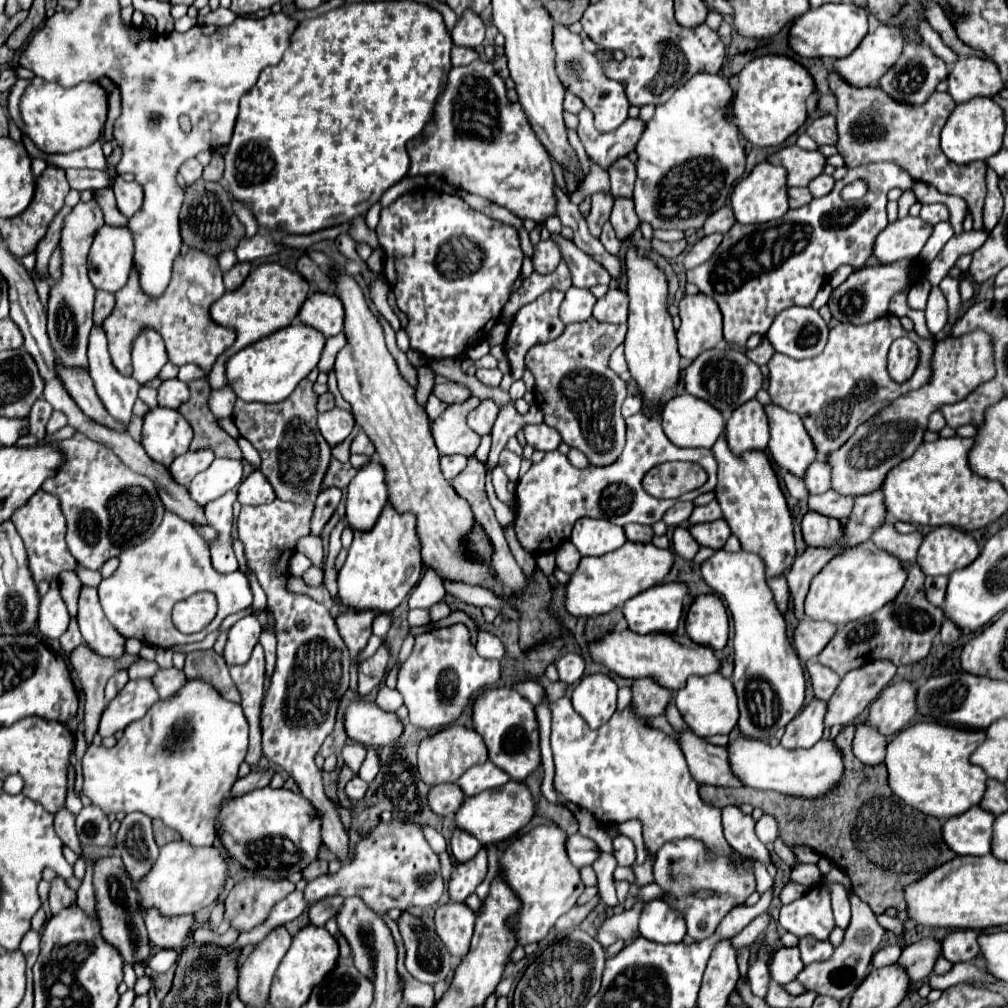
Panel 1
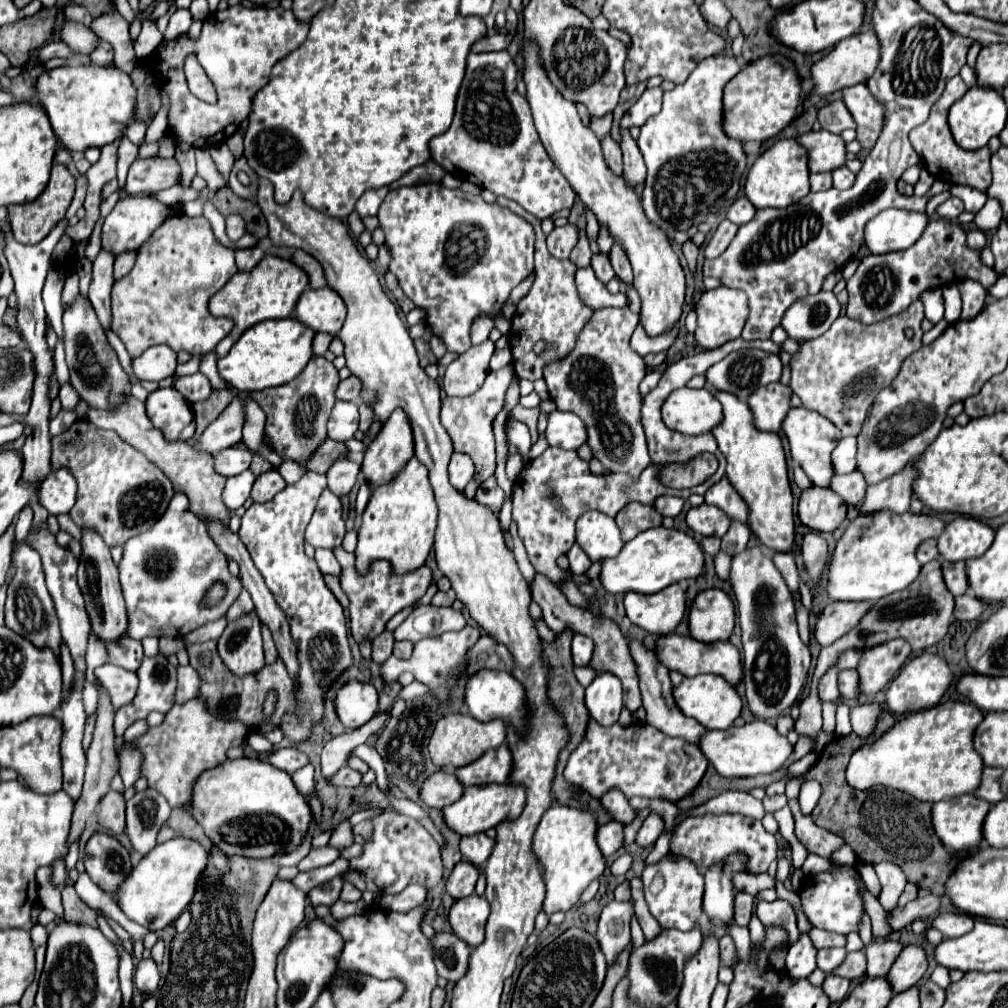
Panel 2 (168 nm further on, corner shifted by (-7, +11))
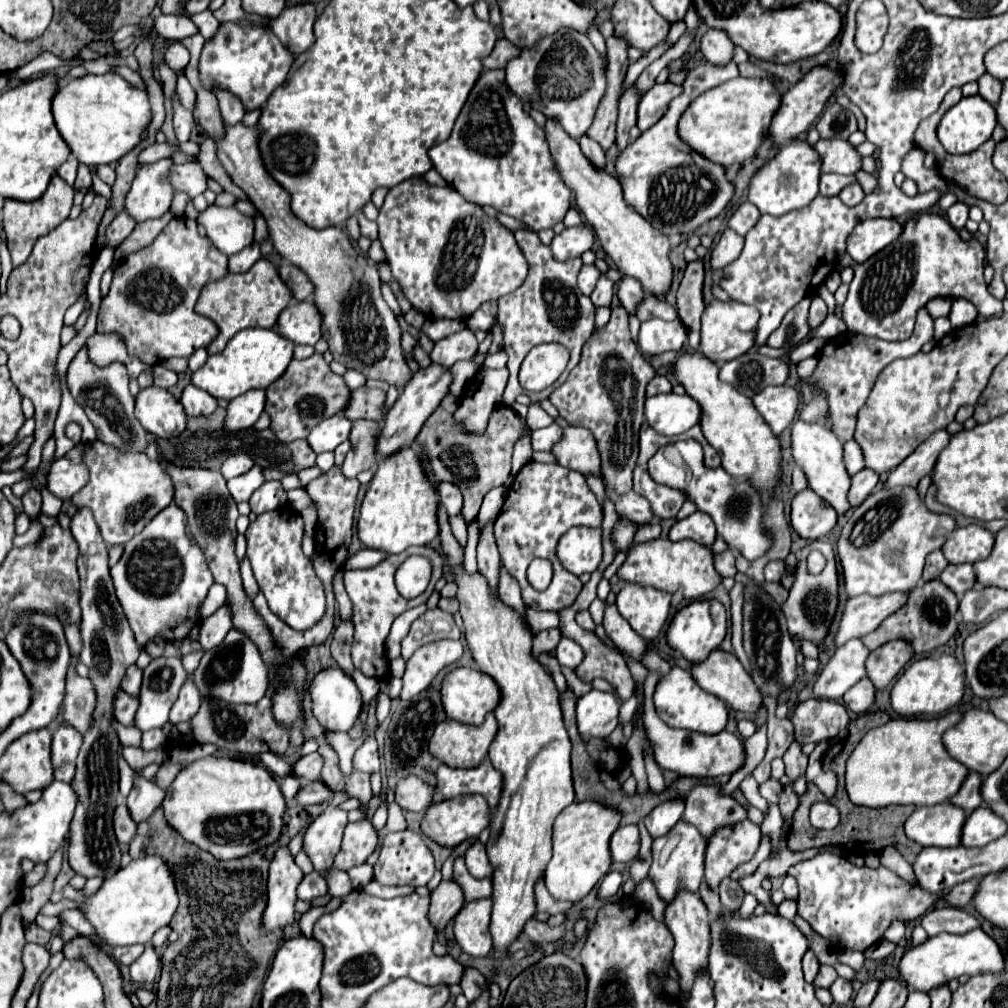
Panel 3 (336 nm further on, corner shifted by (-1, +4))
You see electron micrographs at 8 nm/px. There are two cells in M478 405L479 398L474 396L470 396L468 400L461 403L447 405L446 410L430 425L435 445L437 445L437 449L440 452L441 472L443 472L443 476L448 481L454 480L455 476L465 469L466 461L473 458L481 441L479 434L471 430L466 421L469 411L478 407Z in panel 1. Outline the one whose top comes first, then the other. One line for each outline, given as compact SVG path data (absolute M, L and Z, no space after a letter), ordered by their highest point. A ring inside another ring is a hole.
M470 396L461 403L447 405L443 413L430 425L440 455L461 454L473 458L481 437L469 428L466 417L479 405L479 398Z
M461 454L440 455L441 472L443 472L445 479L448 481L454 480L455 476L465 469L468 460L468 457Z

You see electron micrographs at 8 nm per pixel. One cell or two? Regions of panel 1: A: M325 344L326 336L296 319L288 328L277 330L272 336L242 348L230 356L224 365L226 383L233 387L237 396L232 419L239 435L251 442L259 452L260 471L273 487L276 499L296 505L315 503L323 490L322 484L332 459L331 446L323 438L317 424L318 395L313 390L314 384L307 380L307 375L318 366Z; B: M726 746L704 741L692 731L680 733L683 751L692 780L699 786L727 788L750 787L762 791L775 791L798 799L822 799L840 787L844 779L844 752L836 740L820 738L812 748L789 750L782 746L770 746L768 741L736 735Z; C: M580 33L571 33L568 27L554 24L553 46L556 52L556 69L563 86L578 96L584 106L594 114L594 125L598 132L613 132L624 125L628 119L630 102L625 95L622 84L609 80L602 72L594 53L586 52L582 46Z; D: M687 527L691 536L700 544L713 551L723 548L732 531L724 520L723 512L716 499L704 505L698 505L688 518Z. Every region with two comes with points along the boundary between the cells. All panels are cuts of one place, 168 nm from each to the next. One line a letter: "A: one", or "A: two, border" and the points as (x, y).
A: two, border (306, 379), (303, 379), (280, 402), (246, 402), (243, 399), (237, 399)
B: two, border (727, 747), (729, 767), (743, 785)
C: one
D: two, border (722, 517), (712, 521), (687, 525)

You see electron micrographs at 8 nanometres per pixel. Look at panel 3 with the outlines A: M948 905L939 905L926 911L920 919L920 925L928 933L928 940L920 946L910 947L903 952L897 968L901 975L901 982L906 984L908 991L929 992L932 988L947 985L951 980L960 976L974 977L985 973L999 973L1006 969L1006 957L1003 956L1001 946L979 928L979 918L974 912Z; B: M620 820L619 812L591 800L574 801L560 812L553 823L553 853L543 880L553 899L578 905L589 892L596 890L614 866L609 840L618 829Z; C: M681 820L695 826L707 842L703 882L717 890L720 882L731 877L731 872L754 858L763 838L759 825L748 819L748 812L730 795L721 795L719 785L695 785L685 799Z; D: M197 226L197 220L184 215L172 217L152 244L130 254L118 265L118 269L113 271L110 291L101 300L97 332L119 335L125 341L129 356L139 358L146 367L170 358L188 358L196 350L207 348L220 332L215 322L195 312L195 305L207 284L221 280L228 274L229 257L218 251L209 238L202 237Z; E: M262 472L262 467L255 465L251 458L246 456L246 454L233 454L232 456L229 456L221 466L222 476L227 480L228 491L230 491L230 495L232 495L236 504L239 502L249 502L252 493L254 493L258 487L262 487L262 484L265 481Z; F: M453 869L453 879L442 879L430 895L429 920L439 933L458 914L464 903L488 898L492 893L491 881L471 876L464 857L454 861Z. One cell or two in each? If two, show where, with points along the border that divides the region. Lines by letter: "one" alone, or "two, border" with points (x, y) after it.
A: two, border (978, 928), (975, 927), (960, 934), (943, 932), (929, 937)
B: one
C: two, border (747, 819), (722, 827), (708, 840), (708, 843)
D: one
E: two, border (254, 465), (243, 473), (227, 480)
F: two, border (453, 879), (463, 891), (465, 902)

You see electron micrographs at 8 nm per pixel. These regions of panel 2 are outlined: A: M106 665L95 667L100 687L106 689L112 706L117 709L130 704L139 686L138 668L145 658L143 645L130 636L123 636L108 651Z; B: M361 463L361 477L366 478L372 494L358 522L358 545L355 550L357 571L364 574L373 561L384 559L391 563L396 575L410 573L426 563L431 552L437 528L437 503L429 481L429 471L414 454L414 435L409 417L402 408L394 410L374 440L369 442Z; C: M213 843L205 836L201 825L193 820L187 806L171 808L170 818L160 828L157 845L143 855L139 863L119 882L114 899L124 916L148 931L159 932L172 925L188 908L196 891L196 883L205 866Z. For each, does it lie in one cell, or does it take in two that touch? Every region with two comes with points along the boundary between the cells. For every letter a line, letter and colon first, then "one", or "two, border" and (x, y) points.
A: two, border (108, 662), (122, 668), (136, 672)
B: two, border (414, 456), (389, 481), (372, 488)
C: two, border (157, 844), (172, 837), (183, 836), (196, 840), (208, 853)

